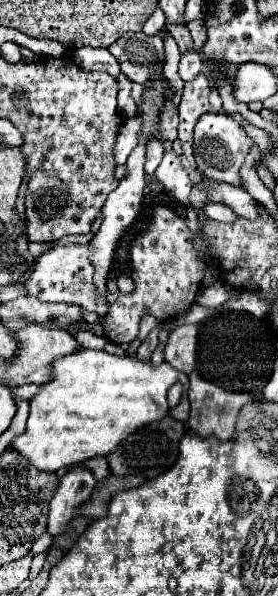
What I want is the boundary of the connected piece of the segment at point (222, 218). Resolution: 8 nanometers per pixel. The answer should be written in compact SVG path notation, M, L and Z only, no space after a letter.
M209 202L209 204L205 204L203 212L205 212L207 218L219 220L219 222L233 222L233 220L237 218L237 214L235 214L231 208L223 206L223 204L211 204L211 202Z

